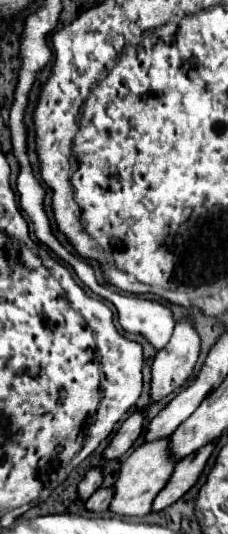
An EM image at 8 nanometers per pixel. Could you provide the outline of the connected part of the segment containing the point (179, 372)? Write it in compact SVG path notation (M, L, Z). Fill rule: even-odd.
M182 318L174 326L174 334L154 358L150 400L158 402L178 390L194 372L200 354L200 336L190 318Z

